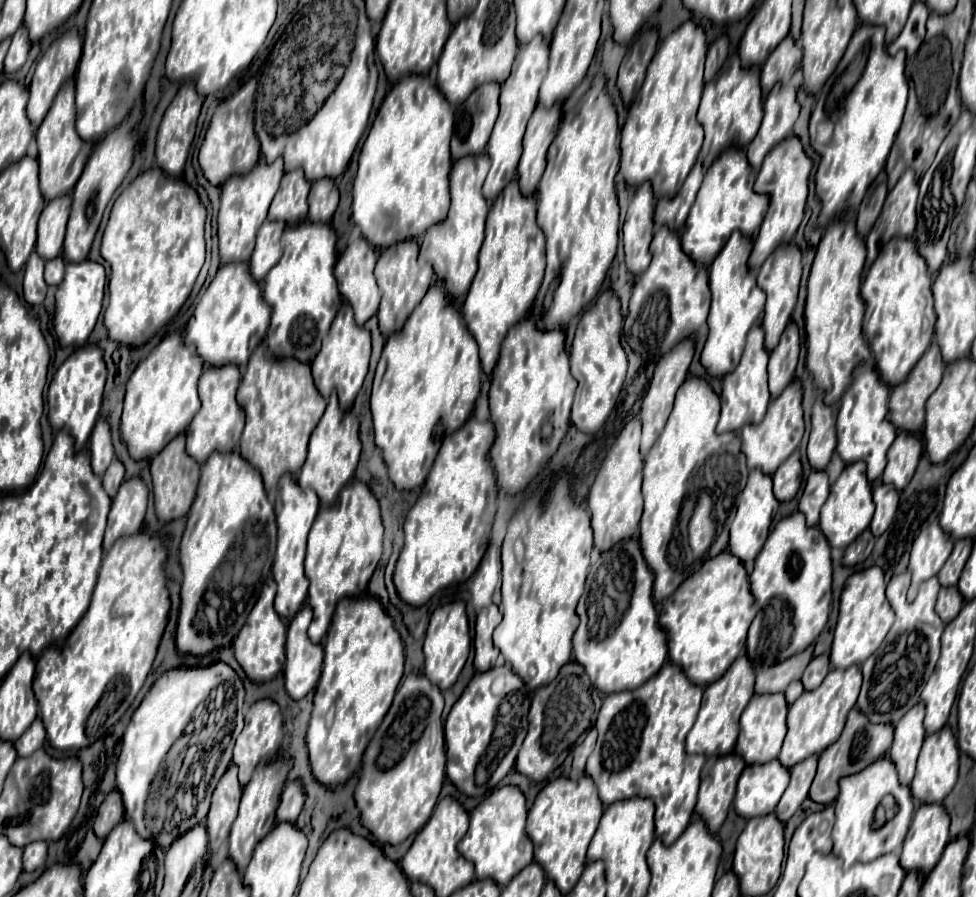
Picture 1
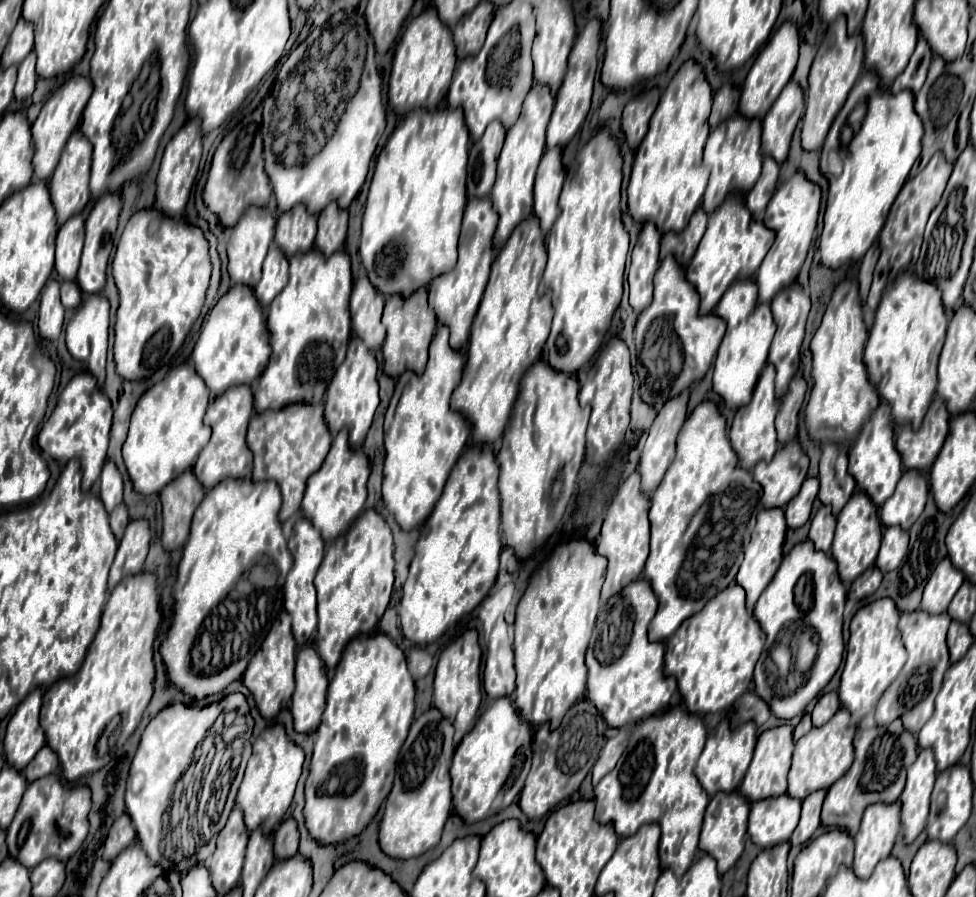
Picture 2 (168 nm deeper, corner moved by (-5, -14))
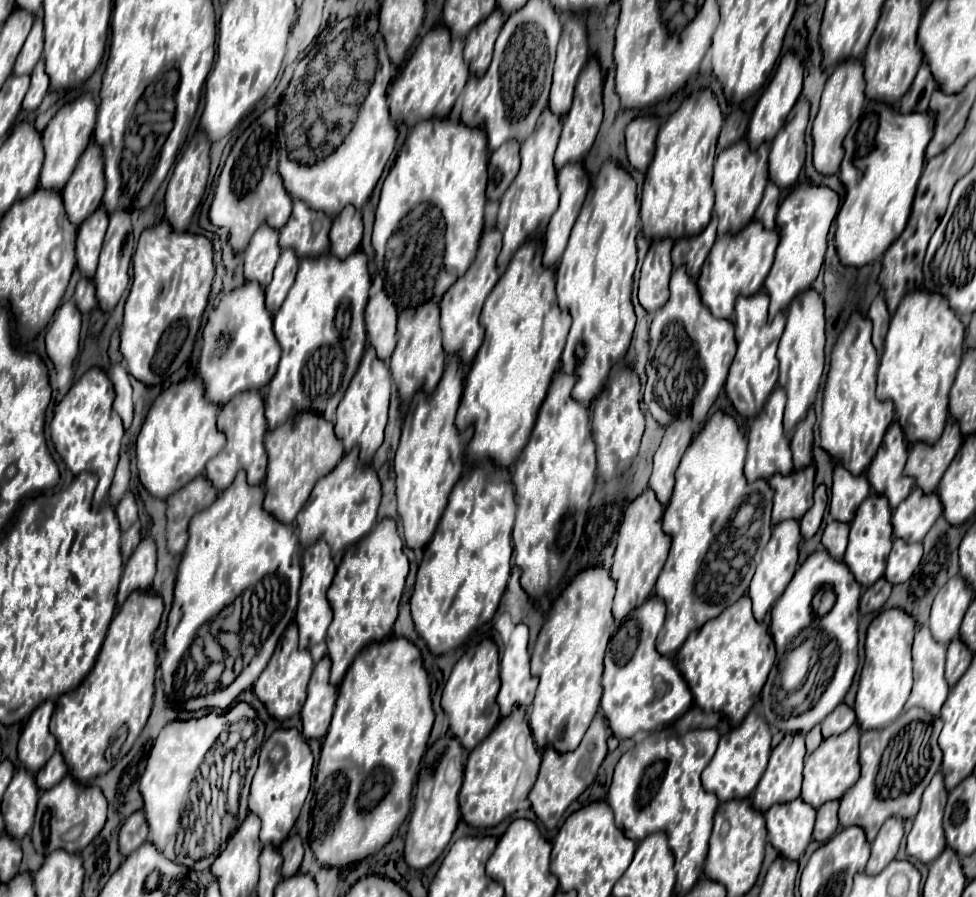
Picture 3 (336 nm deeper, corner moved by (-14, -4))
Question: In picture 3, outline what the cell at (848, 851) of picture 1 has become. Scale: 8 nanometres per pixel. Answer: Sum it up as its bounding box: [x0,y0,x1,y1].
[866,816,904,876]

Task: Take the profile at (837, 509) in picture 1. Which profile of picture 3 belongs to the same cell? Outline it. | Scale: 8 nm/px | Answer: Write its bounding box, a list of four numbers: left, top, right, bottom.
[844,494,892,588]

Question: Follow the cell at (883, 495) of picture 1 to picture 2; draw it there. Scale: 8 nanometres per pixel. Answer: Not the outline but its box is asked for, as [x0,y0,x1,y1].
[875,526,909,574]

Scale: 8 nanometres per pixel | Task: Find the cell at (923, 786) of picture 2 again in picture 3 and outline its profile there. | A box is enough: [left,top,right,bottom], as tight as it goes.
[908,770,946,864]

